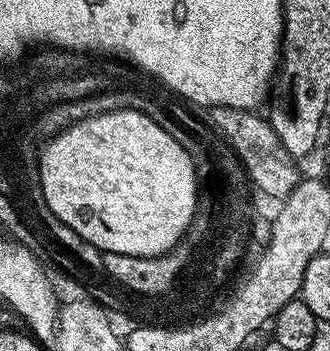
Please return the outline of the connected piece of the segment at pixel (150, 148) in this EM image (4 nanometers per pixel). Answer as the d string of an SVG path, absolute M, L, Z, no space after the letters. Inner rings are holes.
M116 110L79 120L78 123L73 123L65 130L54 134L46 143L49 144L43 149L40 148L39 151L39 178L41 177L39 186L51 213L59 221L63 221L63 225L70 227L83 241L97 247L102 253L109 251L117 254L134 255L137 258L151 258L153 256L168 256L174 250L174 247L188 229L195 213L199 194L199 187L197 187L199 186L199 180L193 171L191 157L184 151L183 145L179 141L175 141L174 137L171 137L170 133L165 133L159 125L155 125L155 122L151 121L151 118L145 116L143 112Z

